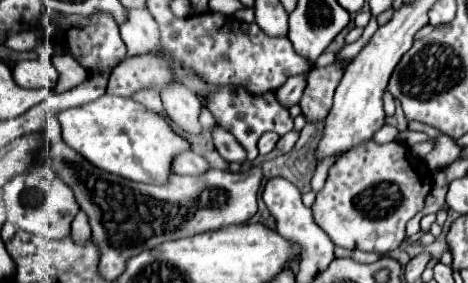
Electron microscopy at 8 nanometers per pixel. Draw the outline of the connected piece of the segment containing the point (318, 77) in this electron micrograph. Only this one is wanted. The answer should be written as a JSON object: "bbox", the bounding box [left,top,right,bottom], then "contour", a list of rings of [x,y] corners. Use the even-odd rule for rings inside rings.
{"bbox":[300,64,344,122],"contour":[[[330,64],[324,68],[312,68],[308,72],[308,86],[300,100],[302,114],[306,114],[308,122],[324,120],[328,110],[332,108],[334,90],[344,74],[344,68]]]}

